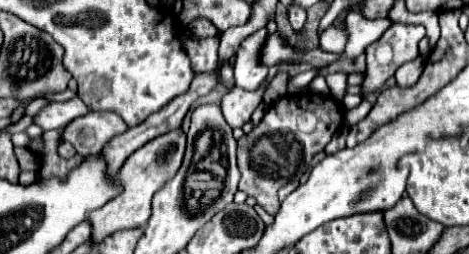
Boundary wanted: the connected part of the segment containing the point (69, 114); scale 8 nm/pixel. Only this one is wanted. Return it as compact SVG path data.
M74 97L66 103L48 103L46 107L42 107L40 113L34 117L34 125L38 125L42 131L62 129L66 127L66 123L86 113L88 113L88 107L82 103L82 99Z

